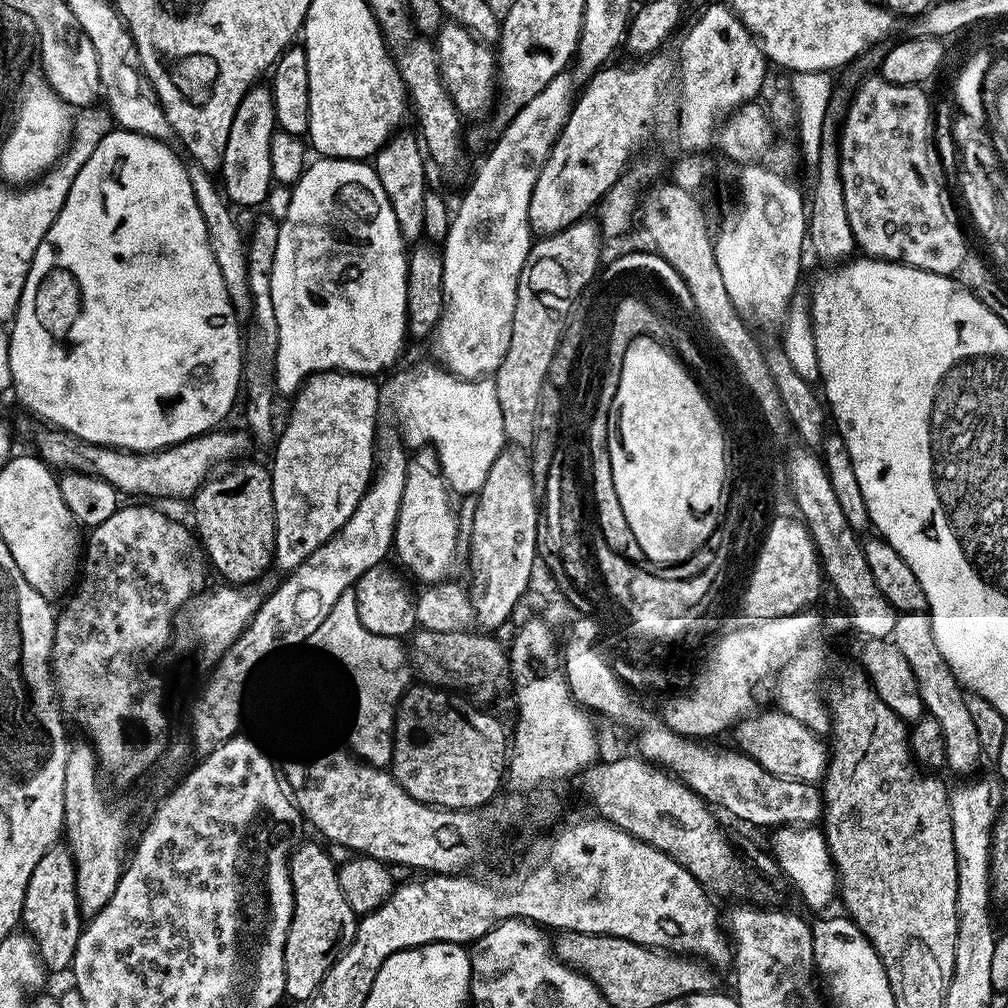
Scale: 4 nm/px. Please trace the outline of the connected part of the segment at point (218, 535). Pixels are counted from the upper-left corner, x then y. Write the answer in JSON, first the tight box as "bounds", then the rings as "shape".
{"bounds":[190,458,276,586],"shape":[[[244,458],[232,462],[223,470],[205,480],[190,500],[190,520],[195,533],[202,543],[202,552],[207,563],[216,567],[221,581],[232,586],[248,586],[274,564],[276,547],[274,546],[274,490],[272,489],[272,473],[267,467],[255,464],[252,458]]]}

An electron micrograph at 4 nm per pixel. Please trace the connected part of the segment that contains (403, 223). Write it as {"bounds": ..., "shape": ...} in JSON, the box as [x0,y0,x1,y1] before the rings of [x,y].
{"bounds":[374,130,430,242],"shape":[[[405,130],[397,131],[376,151],[374,167],[378,174],[378,182],[382,182],[382,190],[386,190],[386,198],[390,198],[390,210],[394,210],[394,218],[398,218],[400,233],[405,241],[416,242],[424,236],[424,219],[422,218],[422,202],[430,191],[426,165],[426,153],[421,141]]]}

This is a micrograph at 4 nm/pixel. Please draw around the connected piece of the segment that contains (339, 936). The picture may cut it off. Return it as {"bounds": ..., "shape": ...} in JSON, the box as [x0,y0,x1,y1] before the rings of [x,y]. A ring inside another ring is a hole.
{"bounds":[284,843,358,1002],"shape":[[[301,843],[290,857],[294,910],[284,947],[284,994],[290,1001],[307,1002],[322,986],[330,966],[350,946],[358,917],[350,910],[342,886],[338,886],[338,864],[327,847]]]}

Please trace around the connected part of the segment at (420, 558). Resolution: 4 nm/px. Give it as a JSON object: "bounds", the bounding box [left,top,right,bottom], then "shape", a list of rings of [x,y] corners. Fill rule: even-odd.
{"bounds":[392,455,456,586],"shape":[[[427,455],[421,460],[413,459],[408,465],[396,529],[392,535],[394,556],[424,586],[447,581],[450,576],[448,571],[456,560],[456,512],[452,509],[453,497],[443,475],[438,471],[435,455]]]}

